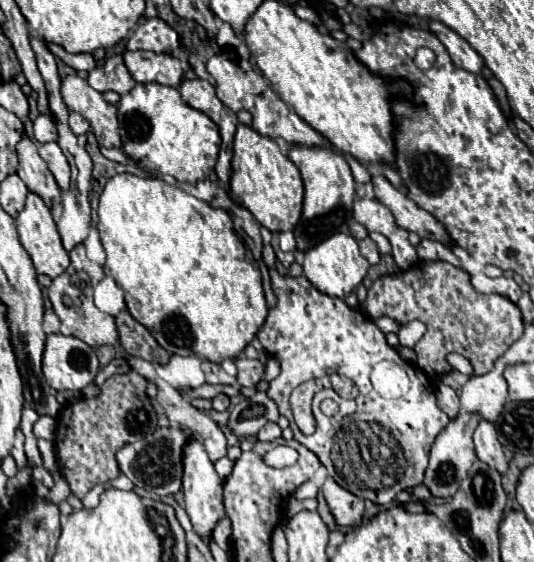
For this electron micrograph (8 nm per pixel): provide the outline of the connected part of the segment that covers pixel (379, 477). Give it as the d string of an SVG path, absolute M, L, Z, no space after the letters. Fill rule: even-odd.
M272 268L270 278L272 290L278 296L278 304L268 312L268 318L258 332L258 340L268 354L280 360L282 372L270 382L268 396L272 396L272 390L286 390L288 386L300 386L306 380L332 374L344 374L352 378L360 390L360 396L348 402L348 412L338 412L330 418L330 422L318 424L318 430L310 436L304 436L294 426L294 438L300 444L306 444L306 448L320 458L328 474L338 484L342 484L358 498L368 498L374 504L390 504L400 490L408 490L410 486L414 486L412 482L422 484L420 480L423 477L423 467L426 470L428 464L432 440L450 422L450 418L438 408L432 380L420 368L404 362L398 352L386 344L384 332L360 310L349 307L340 298L322 294L304 276L280 276ZM378 426L386 428L388 438L382 438L378 434Z

